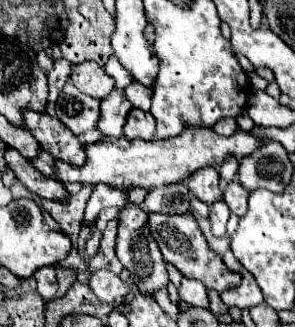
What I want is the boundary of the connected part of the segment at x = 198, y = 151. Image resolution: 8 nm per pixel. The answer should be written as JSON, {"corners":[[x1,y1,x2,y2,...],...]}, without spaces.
{"corners":[[186,127,180,135,168,137,168,139,154,139,154,141,142,141,142,139,112,139,104,137,96,143,90,143,84,147,86,161,84,165,76,167,64,161,54,161,54,175,60,183,82,183,82,185,98,185,104,183,114,189,156,189,170,183,182,183,192,173,204,167,220,167,230,155,236,159,242,159,246,155,252,155,256,149,260,149,268,137,256,137,248,131,236,131,230,137,218,135,210,127]]}

